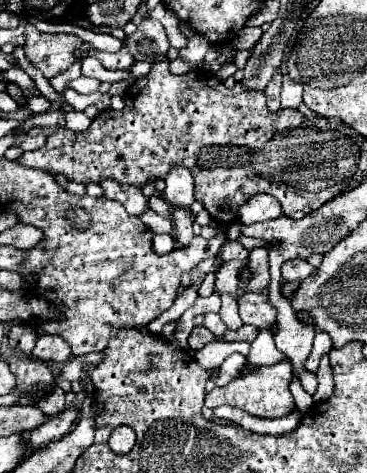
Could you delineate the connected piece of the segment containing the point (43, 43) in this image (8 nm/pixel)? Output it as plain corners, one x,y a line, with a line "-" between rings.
32,24
26,26
26,38
24,52
46,78
72,66
78,60
74,52
82,46
82,40
74,34
40,34

